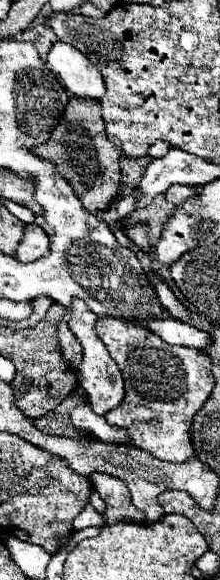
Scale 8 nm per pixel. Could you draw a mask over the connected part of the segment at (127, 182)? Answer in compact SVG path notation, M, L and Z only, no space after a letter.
M123 156L121 158L121 174L123 174L123 186L121 186L121 190L125 186L133 186L135 188L135 184L143 176L143 170L145 170L145 166L149 162L151 162L149 156L143 156L143 158L127 158L127 156Z

